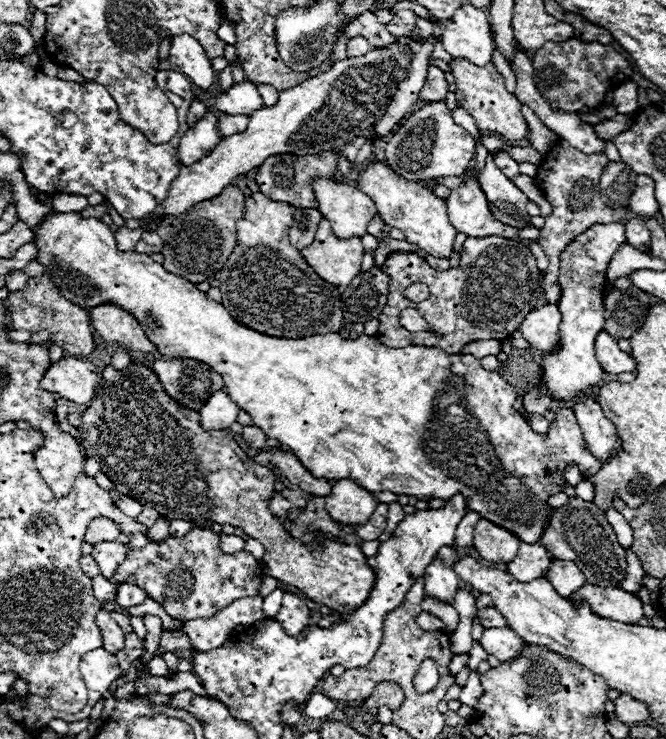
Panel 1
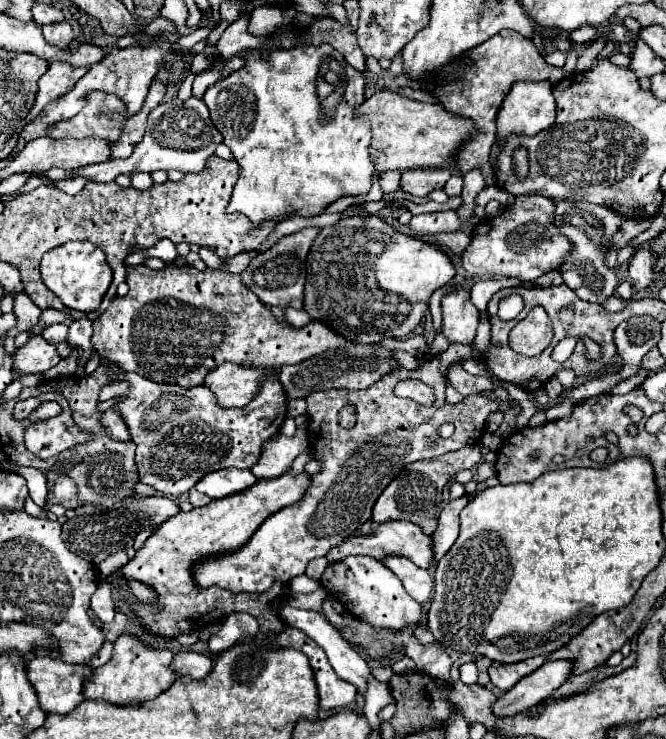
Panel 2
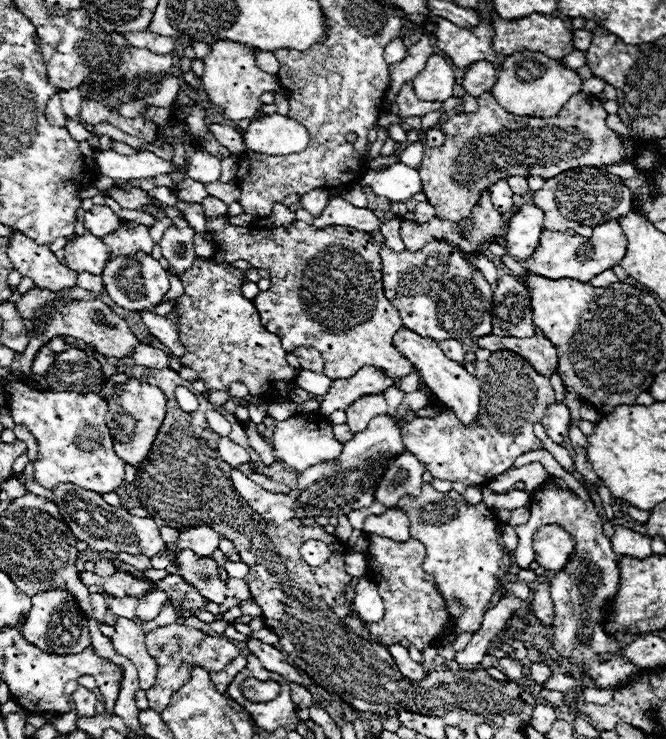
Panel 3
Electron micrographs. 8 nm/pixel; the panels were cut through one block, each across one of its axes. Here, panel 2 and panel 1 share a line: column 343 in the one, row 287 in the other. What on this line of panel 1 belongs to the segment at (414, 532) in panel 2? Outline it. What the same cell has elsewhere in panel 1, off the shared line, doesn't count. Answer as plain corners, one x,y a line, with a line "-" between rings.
562,138
550,152
546,152
542,162
538,164
536,184
552,206
552,214
546,218
546,224
542,228
542,240
540,240
540,246
544,248
548,260
550,260
550,266
542,272
542,288
544,288
544,296
550,304
556,304
560,300
558,276
560,276
560,254
562,254
564,246
568,242
572,242
578,234
592,228
594,224
620,222
626,216
626,212
622,208
612,210
602,202
598,182
600,182
600,174
606,166
608,166
608,158
604,154
578,152
576,148
568,146

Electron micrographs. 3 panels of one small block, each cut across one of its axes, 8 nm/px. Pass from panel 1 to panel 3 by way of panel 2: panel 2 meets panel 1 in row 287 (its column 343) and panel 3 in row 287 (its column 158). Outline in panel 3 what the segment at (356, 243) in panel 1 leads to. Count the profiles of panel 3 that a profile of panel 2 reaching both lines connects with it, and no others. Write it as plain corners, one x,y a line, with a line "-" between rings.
226,216
208,218
208,232
212,232
214,244
224,252
224,260
232,264
234,260
246,260
254,268
264,268
270,272
272,286
254,298
254,306
260,312
262,326
282,340
286,352
298,346
316,348
326,362
326,376
330,380
350,378
364,364
378,366
392,374
392,378
404,378
414,368
408,358
404,358
394,346
392,336
402,328
402,320
392,302
384,296
382,288
382,258
378,254
380,246
372,240
368,232
350,226
328,226
314,228
304,222
292,222
290,228
276,226
272,230
252,230
240,228
226,222

